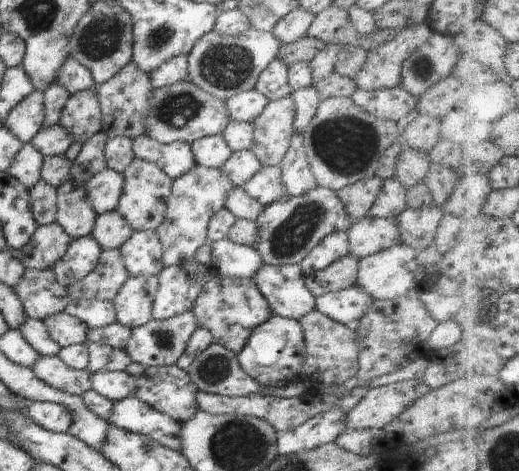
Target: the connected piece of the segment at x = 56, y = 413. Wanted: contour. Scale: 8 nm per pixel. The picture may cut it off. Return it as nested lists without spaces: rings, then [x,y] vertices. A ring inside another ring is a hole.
[[[30,402],[27,412],[36,425],[59,434],[66,434],[72,425],[70,409],[58,403]]]

